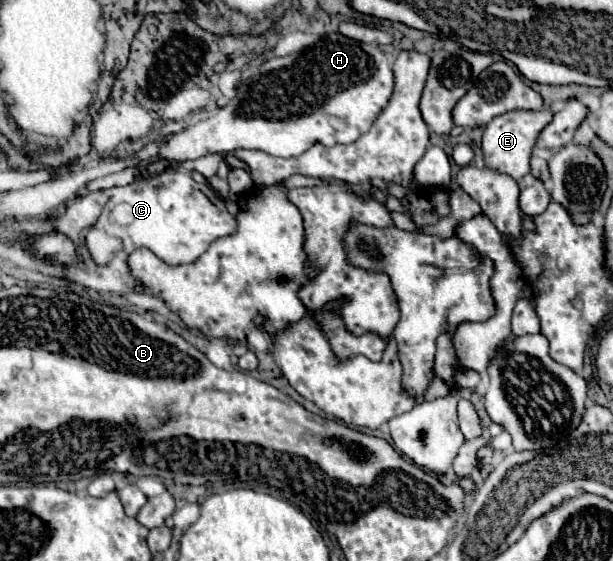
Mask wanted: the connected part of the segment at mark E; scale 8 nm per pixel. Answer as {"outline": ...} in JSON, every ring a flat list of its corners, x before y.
{"outline":[[548,107,540,111,508,111,500,117,494,117,486,127,484,127,484,137,482,137,482,153,484,153,484,163,500,173,508,173,516,181,520,181,528,171,530,171,530,153,536,143,538,133,552,121,552,111]]}

